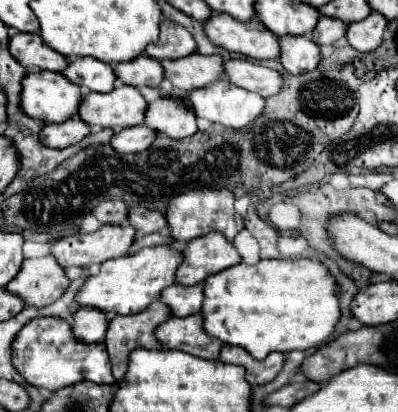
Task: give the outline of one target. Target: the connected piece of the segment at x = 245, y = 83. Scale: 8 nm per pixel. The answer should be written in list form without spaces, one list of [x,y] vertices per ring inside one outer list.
[[[226,60],[226,76],[232,84],[252,90],[264,98],[278,94],[284,84],[280,72],[254,64],[250,60]]]

